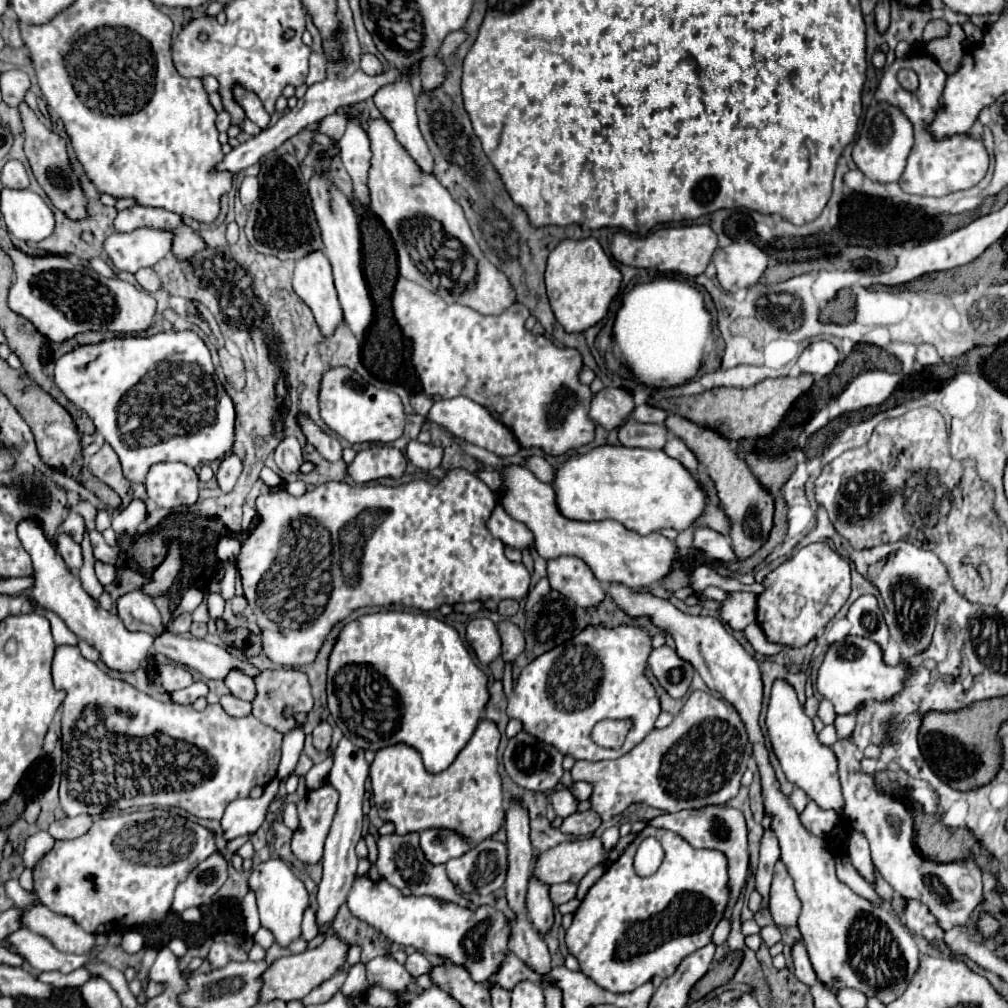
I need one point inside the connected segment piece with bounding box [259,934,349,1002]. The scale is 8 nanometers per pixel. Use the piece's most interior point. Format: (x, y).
(292, 978)

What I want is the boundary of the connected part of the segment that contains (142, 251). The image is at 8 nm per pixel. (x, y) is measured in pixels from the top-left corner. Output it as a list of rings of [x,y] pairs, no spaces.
[[[133,230],[129,234],[111,234],[103,242],[111,264],[119,270],[135,274],[139,268],[155,266],[171,250],[171,232],[163,230]]]

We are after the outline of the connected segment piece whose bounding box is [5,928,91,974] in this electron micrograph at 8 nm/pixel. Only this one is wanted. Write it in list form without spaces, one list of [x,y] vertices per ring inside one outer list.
[[[19,928],[19,930],[11,932],[11,934],[5,938],[5,942],[11,944],[13,950],[15,950],[17,954],[21,954],[21,958],[27,960],[27,962],[29,962],[35,970],[39,970],[39,972],[43,972],[45,968],[57,968],[61,974],[69,974],[69,972],[73,972],[77,966],[83,966],[83,964],[87,962],[87,958],[91,958],[91,956],[85,956],[85,954],[79,956],[79,954],[59,952],[47,938],[35,934],[35,932],[31,932],[31,930],[27,930],[27,928]]]

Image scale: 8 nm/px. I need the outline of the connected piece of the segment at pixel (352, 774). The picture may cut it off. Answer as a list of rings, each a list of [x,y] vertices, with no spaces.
[[[343,738],[333,752],[333,768],[329,772],[329,784],[341,794],[339,808],[335,814],[335,820],[331,824],[327,842],[325,842],[325,856],[323,856],[323,880],[319,884],[317,892],[317,928],[319,934],[327,934],[331,930],[331,924],[335,922],[335,916],[339,908],[345,904],[347,894],[353,884],[353,876],[357,870],[357,854],[355,846],[361,840],[361,824],[363,824],[363,794],[365,794],[365,780],[369,776],[369,764],[363,758],[363,750],[357,748],[349,738]]]

